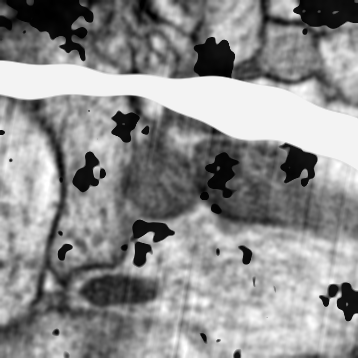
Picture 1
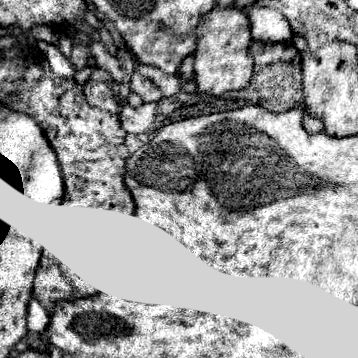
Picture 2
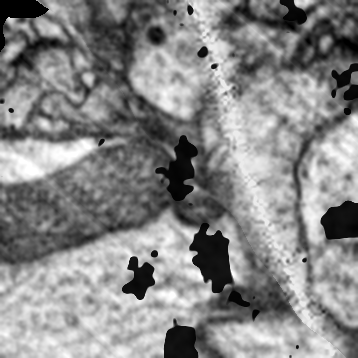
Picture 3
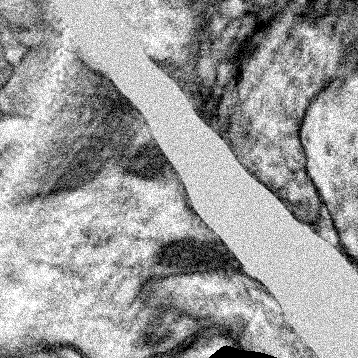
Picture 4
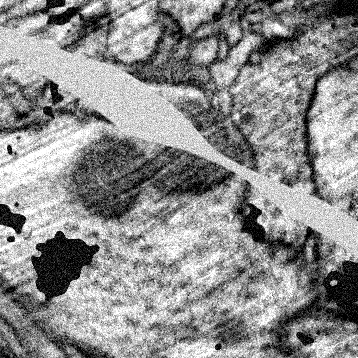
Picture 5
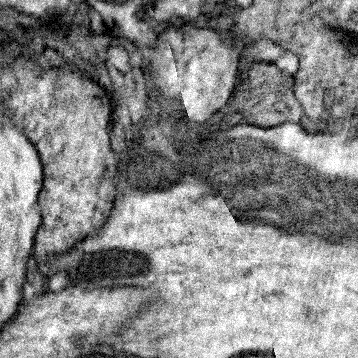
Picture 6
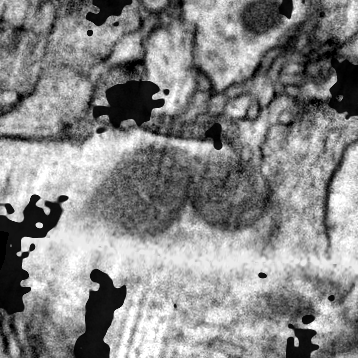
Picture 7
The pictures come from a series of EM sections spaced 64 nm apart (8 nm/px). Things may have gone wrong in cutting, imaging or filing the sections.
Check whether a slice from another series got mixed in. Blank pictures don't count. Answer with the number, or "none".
none

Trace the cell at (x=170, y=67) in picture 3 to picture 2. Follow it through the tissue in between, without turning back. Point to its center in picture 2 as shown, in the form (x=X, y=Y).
(x=221, y=55)

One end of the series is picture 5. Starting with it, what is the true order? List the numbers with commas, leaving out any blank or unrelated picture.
5, 7, 2, 1, 6, 4, 3

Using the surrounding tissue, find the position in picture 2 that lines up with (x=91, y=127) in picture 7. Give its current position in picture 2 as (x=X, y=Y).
(x=298, y=114)

